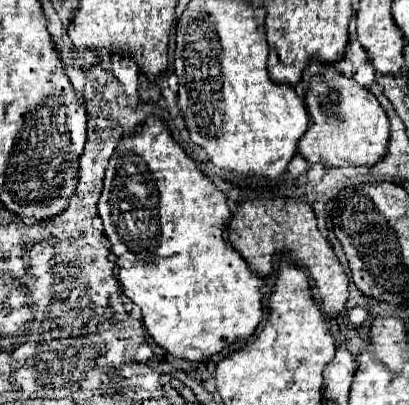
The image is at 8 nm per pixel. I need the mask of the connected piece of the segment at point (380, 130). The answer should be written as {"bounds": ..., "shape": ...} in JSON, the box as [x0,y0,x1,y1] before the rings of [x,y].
{"bounds":[299,59,389,167],"shape":[[[315,59],[303,69],[301,81],[305,85],[309,127],[299,141],[299,153],[307,159],[309,165],[321,161],[337,167],[371,167],[385,157],[389,141],[389,119],[369,89],[361,87],[351,77],[345,77],[333,65]]]}

